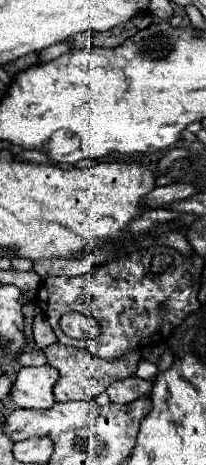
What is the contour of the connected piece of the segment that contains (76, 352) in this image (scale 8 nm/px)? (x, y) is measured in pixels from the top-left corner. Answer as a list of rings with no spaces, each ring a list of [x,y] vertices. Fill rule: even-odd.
[[[59,342],[43,348],[45,356],[47,356],[47,364],[57,368],[61,378],[55,384],[53,392],[55,392],[55,400],[57,402],[71,402],[71,400],[95,400],[97,394],[105,392],[115,380],[123,380],[127,376],[133,376],[137,370],[137,362],[141,360],[139,352],[129,352],[129,356],[115,360],[115,362],[105,362],[105,360],[97,360],[97,356],[89,356],[89,352],[85,352],[83,348],[73,348],[73,346],[63,346]]]

